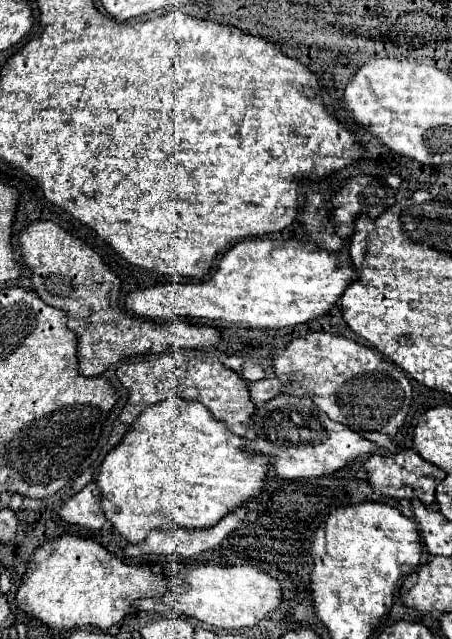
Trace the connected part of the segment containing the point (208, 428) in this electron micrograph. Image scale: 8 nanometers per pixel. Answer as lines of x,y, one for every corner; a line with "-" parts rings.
180,397
166,399
136,419
132,431
124,435
124,441
114,447
100,465
98,487
102,491
102,509
106,519
122,533
130,543
142,543
154,529
184,527
206,529
214,527
230,511
254,501
266,487
270,459
266,455
250,455
244,439
228,431
224,421
214,419
210,409
198,401
184,401

